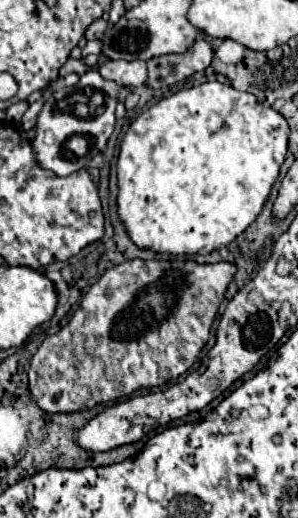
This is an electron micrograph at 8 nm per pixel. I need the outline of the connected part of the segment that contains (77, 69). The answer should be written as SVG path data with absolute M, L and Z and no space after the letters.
M67 59L67 63L59 69L59 77L65 77L67 73L79 73L83 75L87 71L87 67L81 63L81 61L75 61L75 59Z

